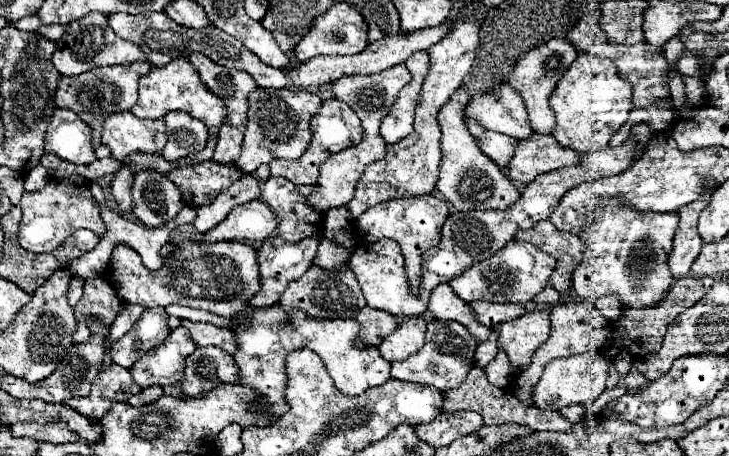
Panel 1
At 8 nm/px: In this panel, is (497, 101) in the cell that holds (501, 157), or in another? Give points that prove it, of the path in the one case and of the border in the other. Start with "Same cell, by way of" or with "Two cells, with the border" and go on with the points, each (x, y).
Two cells, with the border (465, 119), (477, 120), (488, 130), (513, 136), (519, 141)

